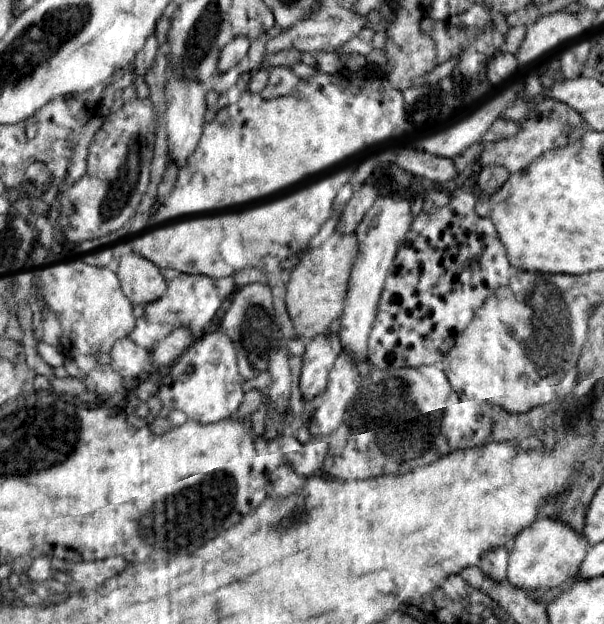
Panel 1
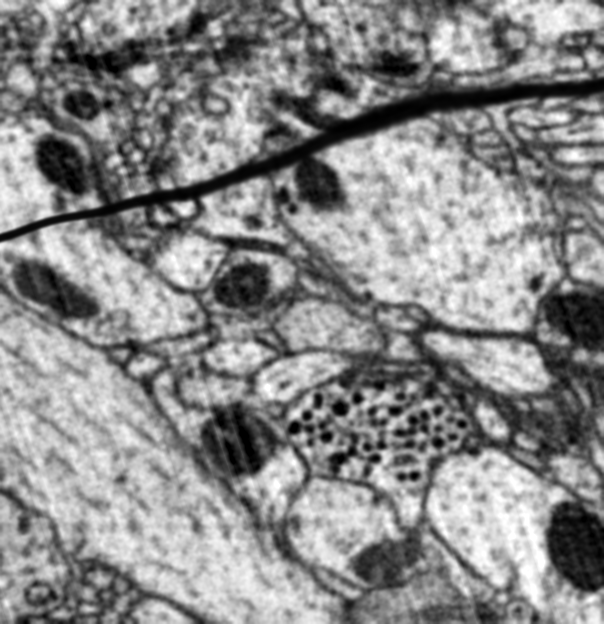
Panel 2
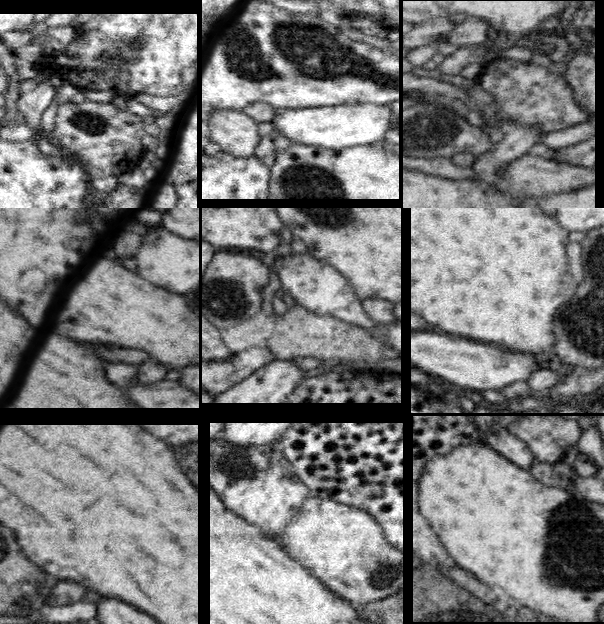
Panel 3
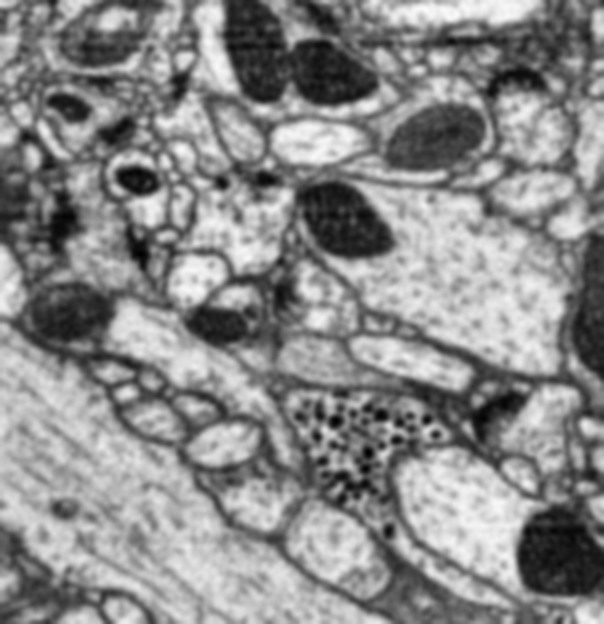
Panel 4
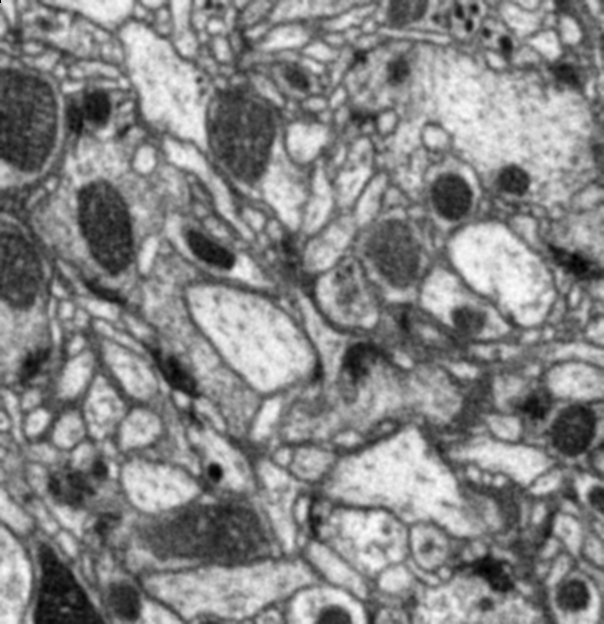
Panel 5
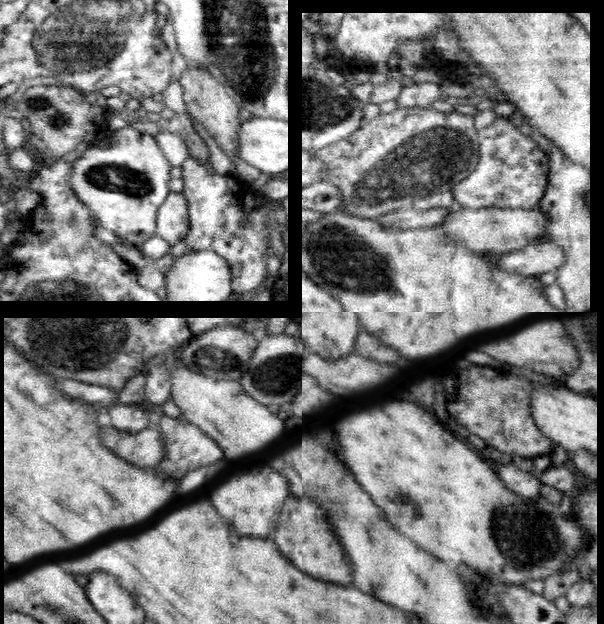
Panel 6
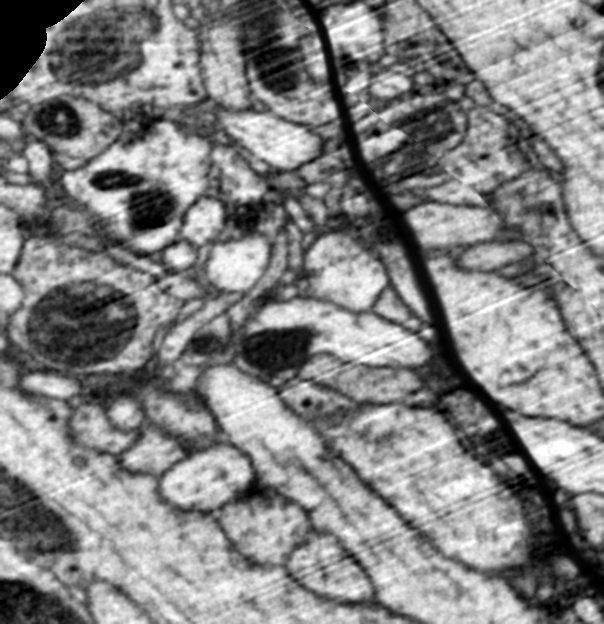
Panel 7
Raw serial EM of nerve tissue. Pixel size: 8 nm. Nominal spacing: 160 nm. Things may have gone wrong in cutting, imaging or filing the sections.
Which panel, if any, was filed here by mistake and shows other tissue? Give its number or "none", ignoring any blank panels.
5

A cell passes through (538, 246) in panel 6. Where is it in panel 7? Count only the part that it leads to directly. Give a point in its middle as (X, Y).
(491, 256)

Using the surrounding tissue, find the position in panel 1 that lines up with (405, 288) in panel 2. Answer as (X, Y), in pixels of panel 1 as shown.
(320, 197)

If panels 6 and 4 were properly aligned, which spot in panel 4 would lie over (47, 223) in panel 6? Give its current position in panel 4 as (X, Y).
(56, 221)

